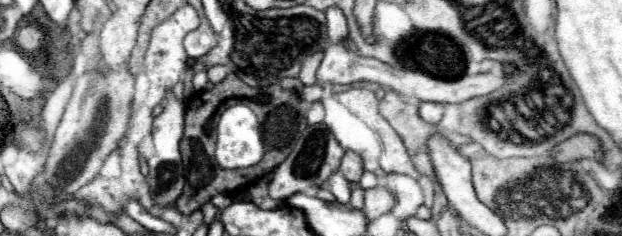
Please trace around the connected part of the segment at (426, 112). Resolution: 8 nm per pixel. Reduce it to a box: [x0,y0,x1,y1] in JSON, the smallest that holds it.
[420,103,444,123]

